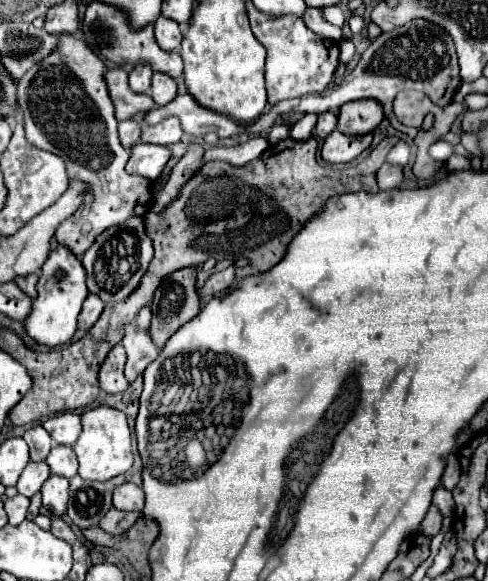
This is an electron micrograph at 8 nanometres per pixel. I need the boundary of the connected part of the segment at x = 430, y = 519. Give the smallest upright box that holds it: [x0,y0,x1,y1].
[422,505,442,537]

